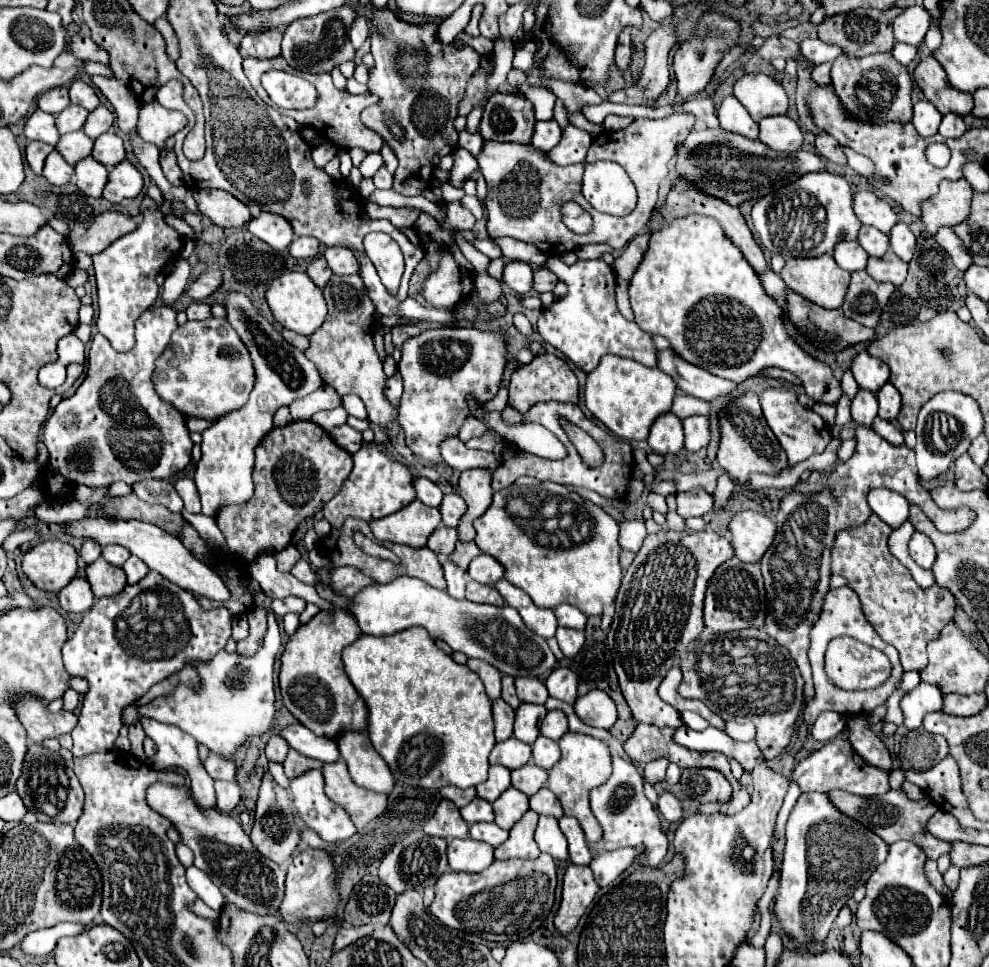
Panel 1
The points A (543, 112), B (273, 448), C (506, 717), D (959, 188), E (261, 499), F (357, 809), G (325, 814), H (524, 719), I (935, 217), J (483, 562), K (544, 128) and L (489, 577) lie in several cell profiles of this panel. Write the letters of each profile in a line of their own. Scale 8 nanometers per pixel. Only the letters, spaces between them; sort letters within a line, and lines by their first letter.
A
B E
C
D I
F
G
H
J L
K

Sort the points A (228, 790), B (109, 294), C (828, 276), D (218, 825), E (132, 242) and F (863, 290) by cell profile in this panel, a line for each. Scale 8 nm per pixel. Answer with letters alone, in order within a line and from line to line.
A
B E
C
D
F

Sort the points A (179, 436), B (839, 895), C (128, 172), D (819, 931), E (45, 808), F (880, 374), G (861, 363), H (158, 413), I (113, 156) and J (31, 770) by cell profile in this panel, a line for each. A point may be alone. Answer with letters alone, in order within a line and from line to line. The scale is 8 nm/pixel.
A H
B D
C
E J
F G
I

